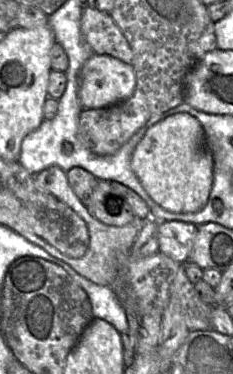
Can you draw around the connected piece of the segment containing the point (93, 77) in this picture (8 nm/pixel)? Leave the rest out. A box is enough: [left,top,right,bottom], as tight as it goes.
[78,54,137,109]

